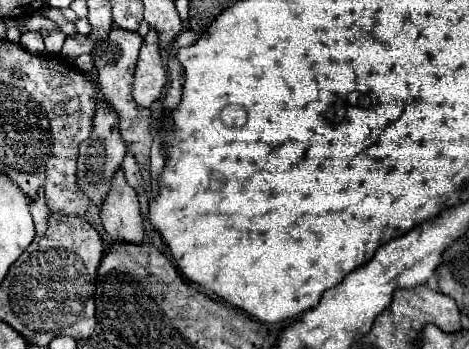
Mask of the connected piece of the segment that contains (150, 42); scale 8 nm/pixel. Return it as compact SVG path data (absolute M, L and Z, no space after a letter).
M151 28L149 34L143 38L143 46L135 68L135 82L133 82L135 102L139 106L149 108L155 100L159 100L165 84L167 84L167 70L163 68L159 54L157 30Z

